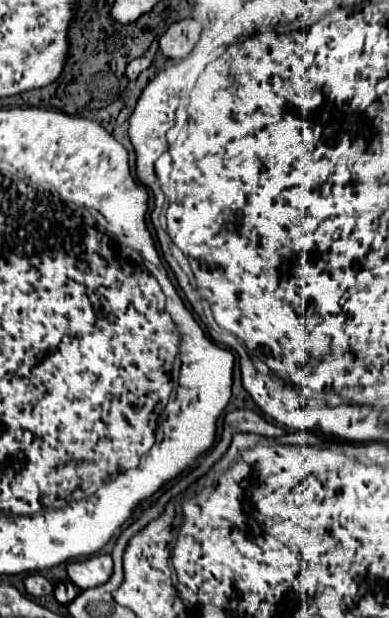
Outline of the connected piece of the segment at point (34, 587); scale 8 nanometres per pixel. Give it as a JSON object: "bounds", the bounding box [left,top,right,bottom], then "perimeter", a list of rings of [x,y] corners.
{"bounds":[24,573,54,598],"perimeter":[[[38,573],[28,575],[28,577],[24,579],[24,586],[26,594],[33,598],[44,597],[44,595],[50,595],[50,593],[54,591],[52,583],[50,583],[44,575],[38,575]]]}

